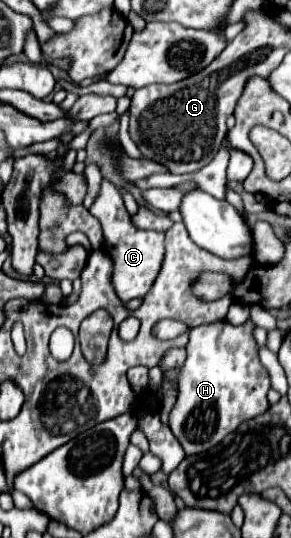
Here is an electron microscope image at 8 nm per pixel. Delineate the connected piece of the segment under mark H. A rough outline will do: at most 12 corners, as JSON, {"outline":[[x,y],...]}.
{"outline":[[253,321],[189,329],[169,427],[187,455],[269,409]]}

